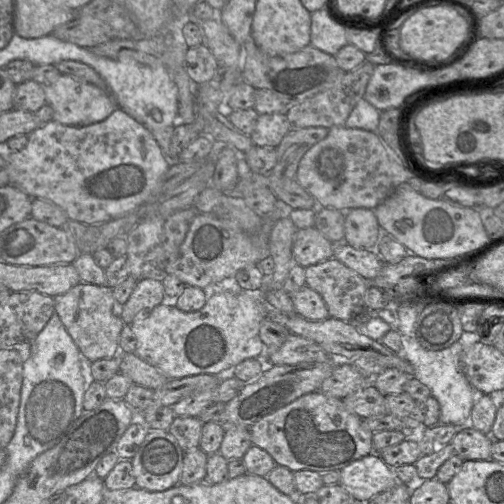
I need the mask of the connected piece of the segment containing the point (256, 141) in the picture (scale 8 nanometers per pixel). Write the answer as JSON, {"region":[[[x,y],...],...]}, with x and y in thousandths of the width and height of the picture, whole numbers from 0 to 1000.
{"region":[[[534,224],[512,228],[494,270],[504,288],[550,292],[573,260],[575,244],[565,224]]]}

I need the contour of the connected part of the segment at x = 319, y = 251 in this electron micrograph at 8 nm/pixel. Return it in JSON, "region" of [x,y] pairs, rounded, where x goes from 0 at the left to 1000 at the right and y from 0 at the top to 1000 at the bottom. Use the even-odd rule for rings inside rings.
{"region":[[[625,450],[591,454],[579,488],[585,522],[607,532],[663,512],[665,486]]]}

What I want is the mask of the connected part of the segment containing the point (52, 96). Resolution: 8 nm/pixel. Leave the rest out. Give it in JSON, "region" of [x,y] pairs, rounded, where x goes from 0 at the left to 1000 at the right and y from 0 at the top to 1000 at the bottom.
{"region":[[[119,147],[89,173],[91,202],[107,220],[107,238],[139,250],[169,250],[210,236],[234,210],[218,185],[149,151]]]}

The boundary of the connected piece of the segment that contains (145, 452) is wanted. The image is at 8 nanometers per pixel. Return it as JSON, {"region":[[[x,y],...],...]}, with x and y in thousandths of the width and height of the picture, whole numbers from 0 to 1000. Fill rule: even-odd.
{"region":[[[298,851],[260,911],[270,964],[317,976],[357,958],[365,895],[333,853]]]}

